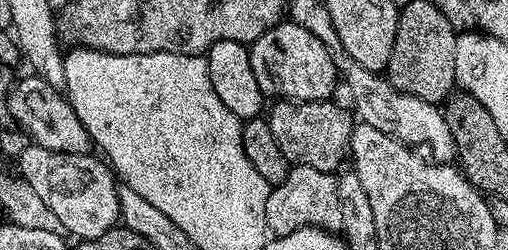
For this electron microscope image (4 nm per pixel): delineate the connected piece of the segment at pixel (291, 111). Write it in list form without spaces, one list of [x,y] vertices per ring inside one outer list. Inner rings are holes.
[[[277,99],[272,102],[273,110],[270,113],[268,110],[267,113],[271,135],[275,135],[275,143],[279,143],[279,151],[283,151],[283,155],[290,163],[293,165],[310,165],[315,167],[315,171],[332,174],[336,174],[342,168],[340,165],[344,161],[346,164],[351,153],[349,144],[351,143],[355,121],[348,108],[345,108],[346,110],[340,109],[335,102],[336,100],[333,99],[328,101],[287,101]]]

